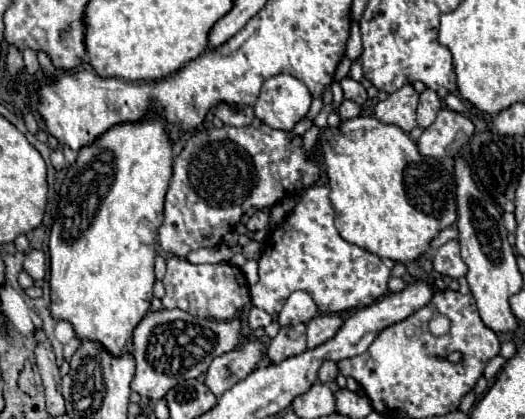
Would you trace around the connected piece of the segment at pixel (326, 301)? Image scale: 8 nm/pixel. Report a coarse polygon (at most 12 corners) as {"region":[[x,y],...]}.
{"region":[[327,186],[267,236],[251,302],[329,314],[389,294],[397,262],[345,242]]}

